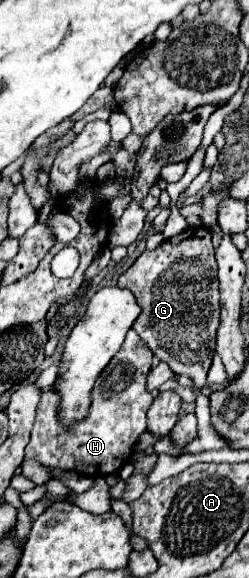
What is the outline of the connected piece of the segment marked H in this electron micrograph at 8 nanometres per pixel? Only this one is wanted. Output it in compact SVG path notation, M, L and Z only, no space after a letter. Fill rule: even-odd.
M129 330L123 348L113 356L113 360L97 378L89 416L79 424L73 424L69 430L63 430L57 418L59 396L51 390L43 392L31 430L31 440L25 448L25 458L35 458L49 468L61 470L67 470L65 466L75 466L73 472L85 476L111 474L119 470L131 456L137 438L147 430L147 410L153 402L153 396L145 390L145 382L151 370L151 362L153 352L139 338L139 334Z

